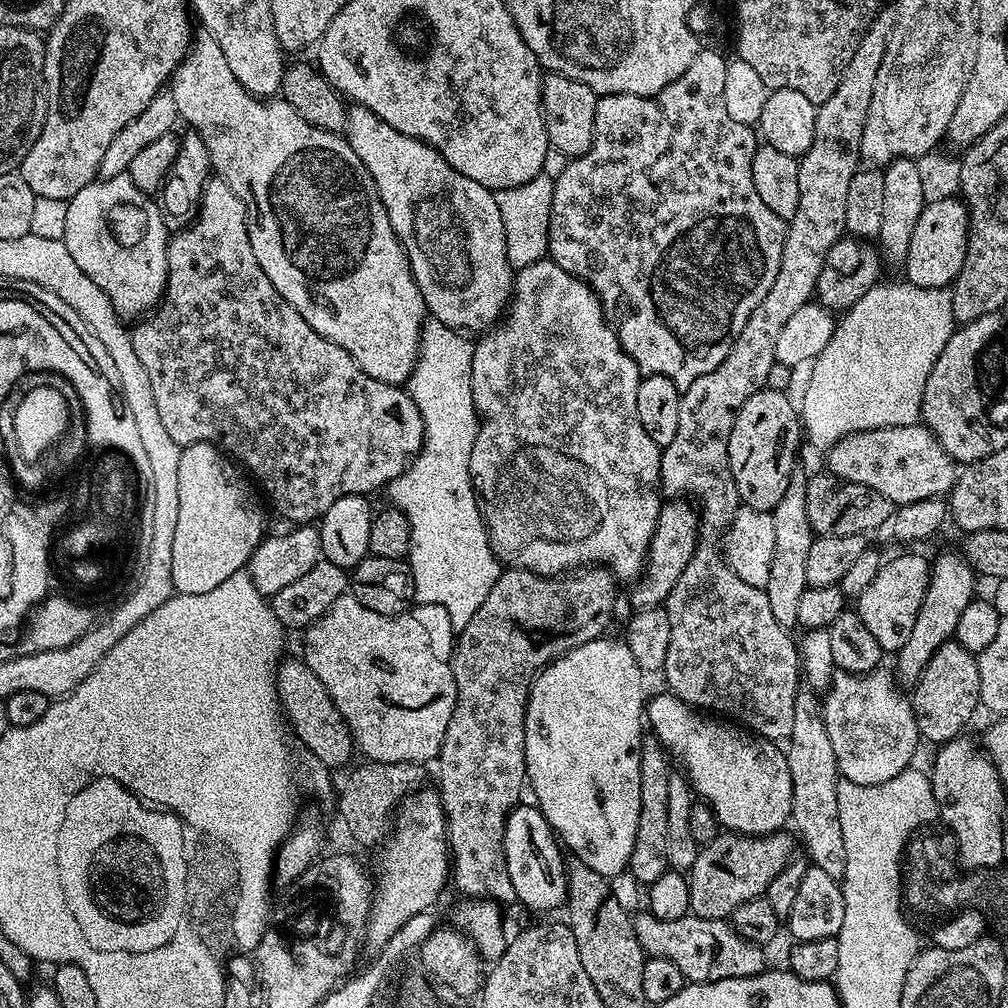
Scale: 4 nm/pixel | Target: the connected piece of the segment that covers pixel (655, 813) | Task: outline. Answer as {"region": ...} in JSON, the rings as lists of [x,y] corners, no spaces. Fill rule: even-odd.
{"region":[[[645,734],[640,739],[640,809],[638,810],[638,832],[634,834],[634,852],[630,854],[628,871],[641,886],[647,886],[658,882],[664,872],[669,871],[666,852],[666,829],[669,817],[669,781],[672,776],[670,768],[670,757],[660,745],[660,740],[651,734]]]}

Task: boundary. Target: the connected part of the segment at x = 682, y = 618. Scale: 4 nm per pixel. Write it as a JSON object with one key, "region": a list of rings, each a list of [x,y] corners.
{"region":[[[892,6],[881,8],[873,16],[862,42],[858,42],[858,50],[854,50],[846,70],[842,70],[838,90],[834,90],[834,94],[830,94],[830,98],[826,98],[826,102],[817,107],[814,142],[810,144],[810,150],[806,150],[806,154],[799,157],[798,210],[794,210],[792,219],[786,224],[782,262],[778,266],[777,276],[774,277],[774,286],[766,290],[766,298],[762,298],[754,314],[746,318],[746,326],[742,326],[742,334],[738,334],[734,346],[730,346],[726,362],[722,362],[722,366],[714,366],[710,374],[702,374],[702,378],[690,382],[690,386],[681,391],[678,431],[674,433],[670,446],[663,448],[660,454],[661,493],[668,498],[691,498],[695,501],[700,514],[702,537],[686,570],[682,570],[682,578],[674,582],[674,590],[666,601],[670,618],[670,650],[666,650],[662,677],[664,676],[665,682],[668,683],[667,691],[677,696],[679,700],[685,700],[697,710],[707,710],[709,713],[731,718],[749,732],[765,736],[773,742],[787,741],[791,727],[794,726],[795,696],[802,688],[800,649],[797,641],[792,641],[788,637],[791,636],[789,629],[783,628],[778,618],[774,618],[763,588],[755,588],[742,582],[742,578],[738,578],[738,574],[730,570],[730,566],[724,560],[723,551],[718,547],[726,529],[736,517],[736,511],[742,507],[738,487],[735,486],[734,475],[731,474],[727,447],[738,412],[751,395],[767,385],[770,366],[777,364],[778,330],[782,330],[782,326],[786,326],[786,321],[815,297],[818,274],[822,274],[826,254],[830,254],[830,246],[834,246],[834,242],[838,242],[841,236],[845,235],[846,197],[850,191],[850,178],[854,178],[862,164],[860,139],[866,126],[866,110],[870,110],[870,97],[874,95],[874,78],[878,78],[878,66],[882,66],[882,58],[886,58],[886,46],[890,42],[895,21],[896,9]]]}

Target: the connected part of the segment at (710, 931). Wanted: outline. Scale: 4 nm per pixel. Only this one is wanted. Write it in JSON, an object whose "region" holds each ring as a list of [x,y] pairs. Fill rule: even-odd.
{"region":[[[640,910],[635,913],[632,925],[645,953],[674,962],[689,984],[718,982],[726,978],[750,978],[765,971],[765,949],[739,936],[728,920],[698,918],[691,914],[662,920],[652,912]]]}

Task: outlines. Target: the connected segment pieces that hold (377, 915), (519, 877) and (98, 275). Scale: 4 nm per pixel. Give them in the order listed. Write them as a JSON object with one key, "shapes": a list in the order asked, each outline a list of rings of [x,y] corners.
{"shapes":[[[[417,790],[404,797],[394,816],[394,827],[390,835],[383,841],[379,849],[380,857],[374,868],[374,891],[372,894],[372,909],[368,911],[368,927],[366,937],[373,950],[379,950],[393,937],[404,922],[413,918],[414,914],[422,914],[435,909],[444,887],[450,884],[450,853],[448,850],[448,827],[444,825],[444,807],[440,801],[439,791],[424,792]]],[[[521,803],[506,818],[506,830],[504,831],[506,870],[510,870],[510,883],[514,885],[514,894],[519,903],[524,903],[526,907],[533,908],[536,912],[552,912],[559,904],[561,907],[568,898],[568,869],[566,859],[564,860],[565,853],[562,851],[562,845],[556,833],[546,822],[539,807],[529,804]]],[[[126,174],[109,180],[97,178],[82,190],[78,190],[78,194],[74,194],[67,203],[63,241],[74,262],[78,262],[78,267],[101,290],[106,290],[106,298],[110,298],[121,320],[132,322],[151,313],[164,297],[164,287],[168,281],[170,229],[159,203],[149,193],[140,192],[138,186],[134,186],[134,182]]]]}

